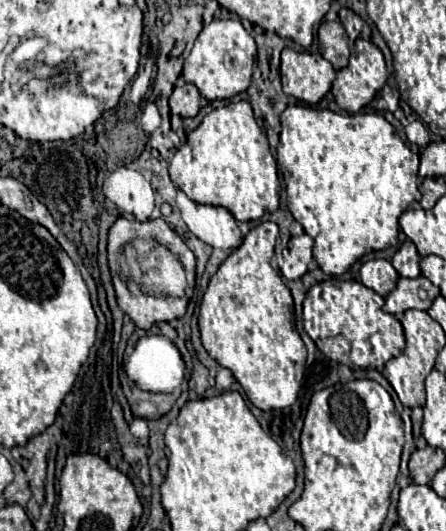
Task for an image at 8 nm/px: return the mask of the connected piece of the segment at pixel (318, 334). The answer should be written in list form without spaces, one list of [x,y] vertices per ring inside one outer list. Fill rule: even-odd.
[[[332,278],[316,282],[306,292],[304,330],[324,356],[352,370],[384,370],[384,364],[398,356],[406,344],[402,324],[392,314],[384,312],[384,298],[356,280]]]

